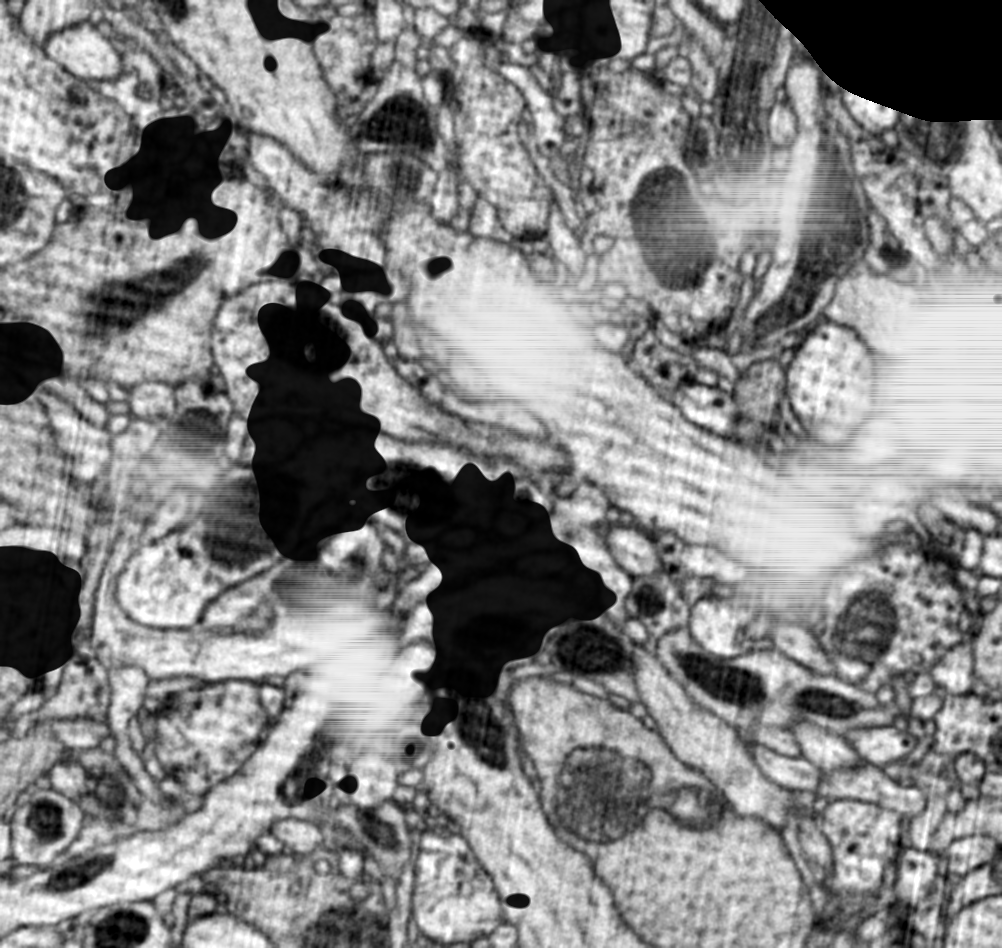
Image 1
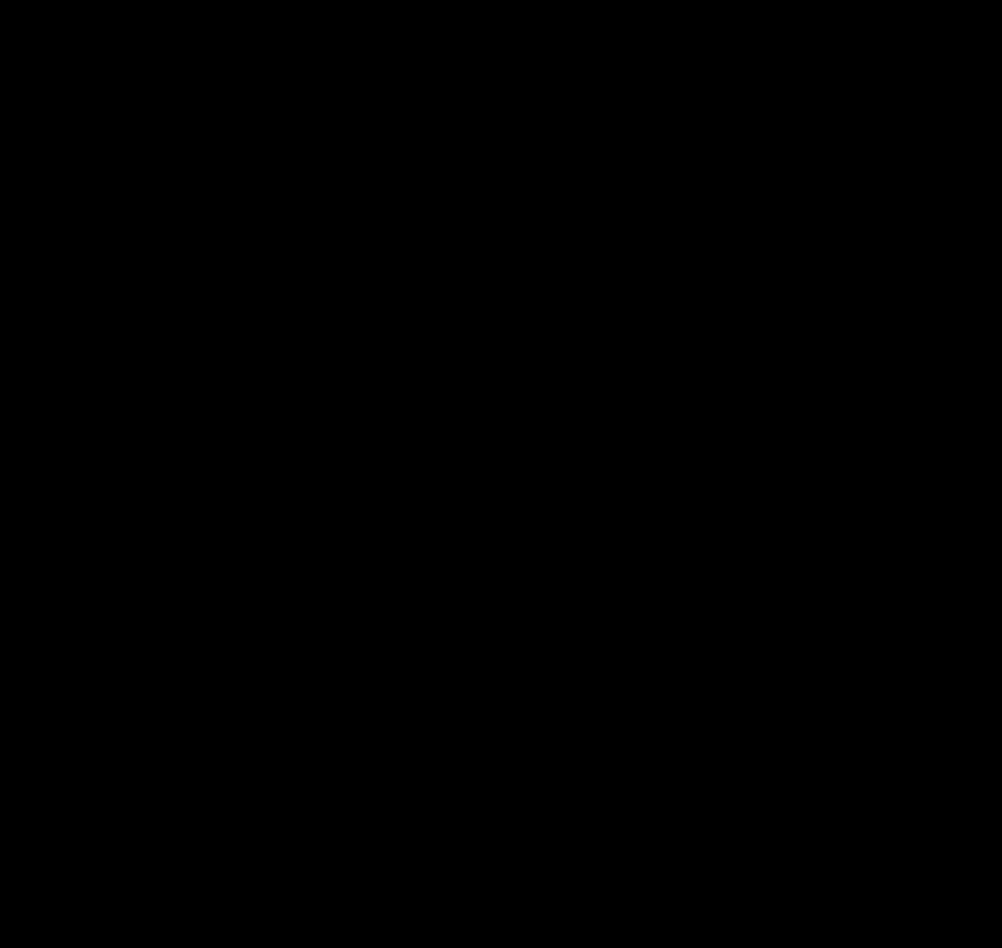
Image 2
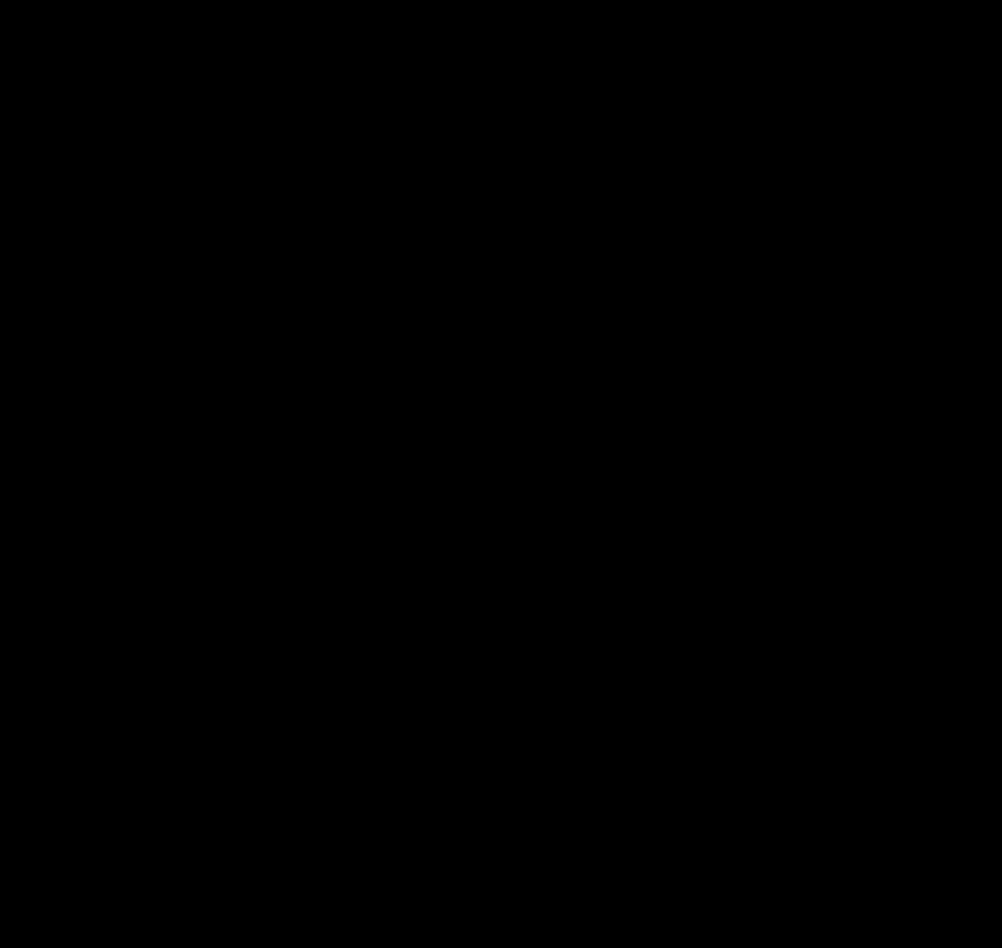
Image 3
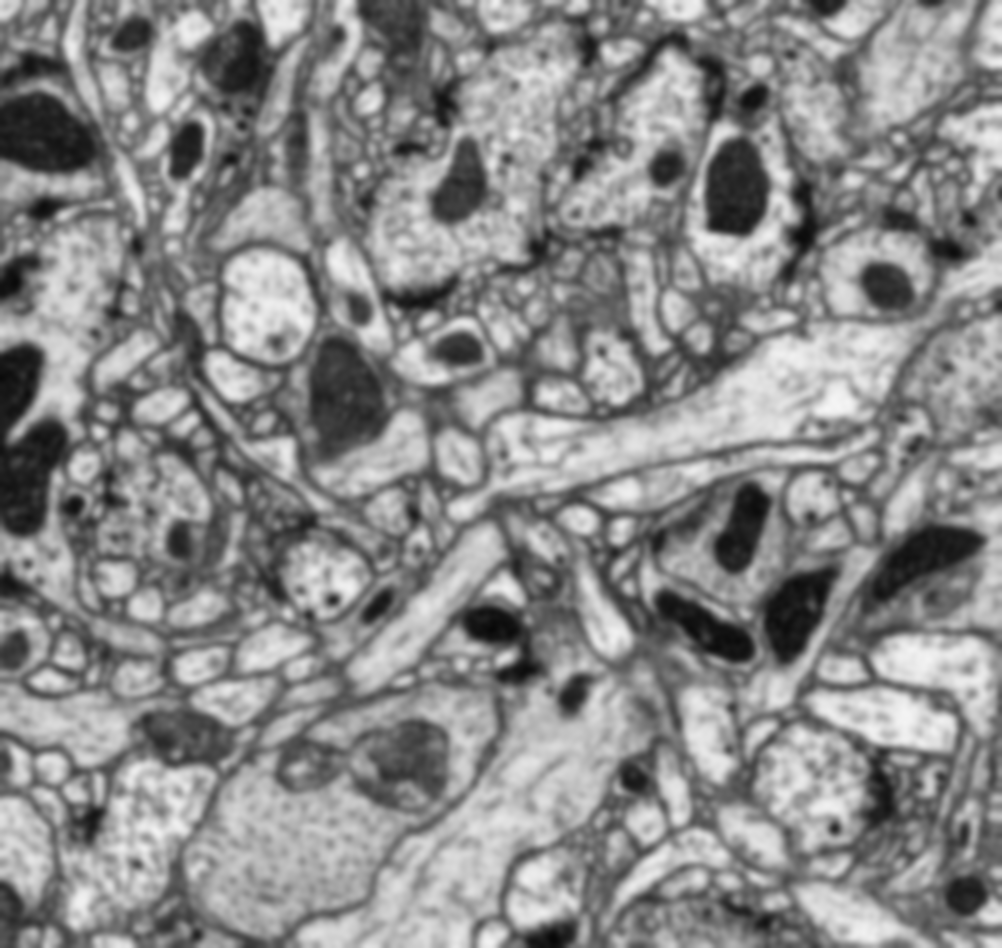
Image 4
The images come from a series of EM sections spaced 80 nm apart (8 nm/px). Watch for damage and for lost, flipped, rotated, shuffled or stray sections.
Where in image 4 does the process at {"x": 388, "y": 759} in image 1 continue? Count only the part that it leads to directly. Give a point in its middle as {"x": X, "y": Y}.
{"x": 643, "y": 821}

